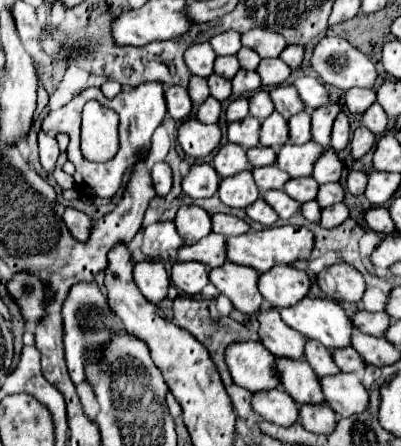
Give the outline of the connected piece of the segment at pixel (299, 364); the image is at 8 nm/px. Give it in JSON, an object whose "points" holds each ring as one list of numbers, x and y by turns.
{"points":[[276,358,276,374,280,378,282,388,294,398,294,402,298,404,324,402,318,376,304,360]]}

